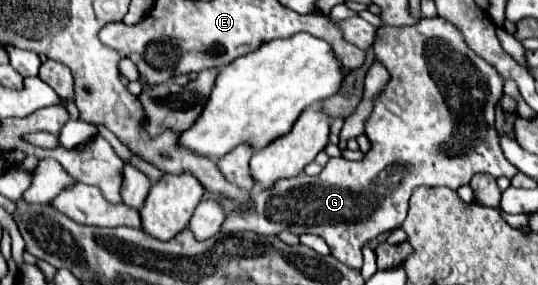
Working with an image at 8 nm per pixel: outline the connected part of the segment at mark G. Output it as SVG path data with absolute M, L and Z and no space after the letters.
M442 17L422 19L414 27L380 27L374 43L376 59L390 73L390 83L376 99L374 111L365 123L365 135L372 139L372 149L360 161L346 161L342 157L330 159L320 175L290 177L274 183L270 189L252 193L252 209L238 213L234 209L224 225L224 233L252 231L258 235L278 235L292 231L296 235L314 233L322 237L332 255L350 269L362 267L362 245L384 231L394 231L402 225L408 211L410 195L416 187L450 187L468 185L474 173L490 173L494 177L514 177L518 169L504 157L498 131L494 127L496 101L502 97L502 75L466 45L462 33Z

